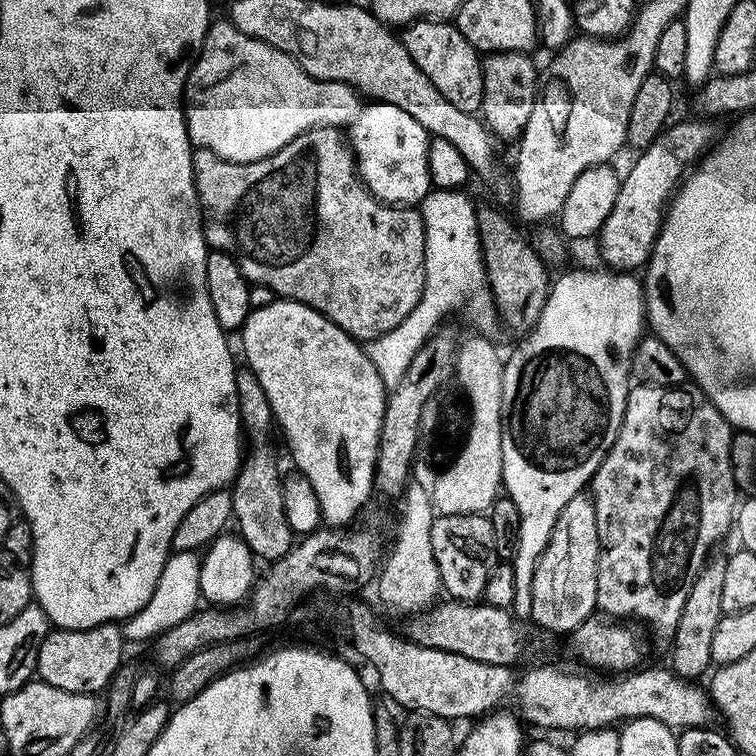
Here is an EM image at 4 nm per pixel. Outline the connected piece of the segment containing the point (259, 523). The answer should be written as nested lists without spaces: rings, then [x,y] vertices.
[[[250,370],[236,373],[236,395],[240,397],[240,426],[245,437],[248,436],[258,447],[243,457],[240,470],[231,485],[232,512],[235,524],[238,524],[239,535],[248,543],[257,557],[264,560],[276,560],[289,555],[294,548],[294,533],[288,521],[288,510],[284,502],[284,481],[282,471],[276,465],[272,452],[264,448],[268,444],[268,431],[274,428],[272,407]]]

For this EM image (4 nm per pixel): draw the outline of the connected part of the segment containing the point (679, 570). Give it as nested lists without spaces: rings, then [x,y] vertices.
[[[640,382],[640,385],[629,387],[628,401],[620,429],[616,435],[614,446],[606,454],[606,458],[598,466],[598,470],[590,481],[590,495],[597,515],[598,542],[600,543],[600,557],[597,564],[597,602],[596,607],[603,615],[619,618],[624,622],[641,620],[649,624],[660,636],[671,638],[675,634],[675,627],[682,615],[682,608],[686,604],[687,595],[694,586],[695,578],[703,566],[712,556],[715,544],[727,534],[728,528],[733,527],[738,515],[738,489],[734,470],[732,469],[732,437],[734,429],[728,419],[717,410],[708,397],[699,390],[688,386],[664,387],[656,383]]]

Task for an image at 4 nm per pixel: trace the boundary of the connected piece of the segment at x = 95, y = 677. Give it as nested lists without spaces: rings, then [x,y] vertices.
[[[119,623],[99,624],[93,628],[56,628],[49,631],[38,650],[35,675],[61,690],[103,693],[125,663],[124,645],[124,629]]]

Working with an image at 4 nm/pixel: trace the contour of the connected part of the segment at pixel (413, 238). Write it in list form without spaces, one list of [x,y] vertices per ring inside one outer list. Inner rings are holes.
[[[336,126],[313,128],[298,138],[291,140],[278,152],[255,160],[249,164],[230,163],[214,154],[209,148],[196,148],[192,156],[192,169],[195,174],[196,192],[200,195],[200,210],[204,214],[204,237],[209,249],[229,252],[244,271],[245,280],[253,285],[265,284],[277,297],[297,300],[314,310],[318,310],[330,322],[334,322],[355,340],[367,342],[377,340],[382,334],[394,330],[418,306],[424,296],[424,218],[415,207],[389,206],[376,199],[363,183],[358,181],[358,173],[352,149],[346,143],[341,129]]]

